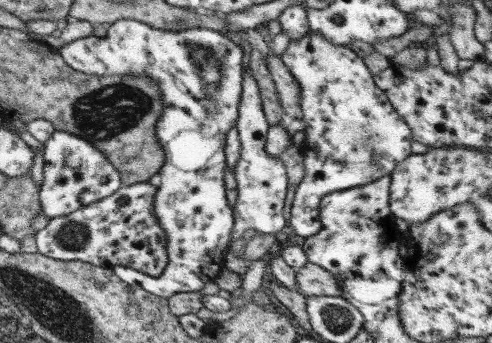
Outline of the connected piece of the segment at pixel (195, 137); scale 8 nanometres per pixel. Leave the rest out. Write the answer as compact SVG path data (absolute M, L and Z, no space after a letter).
M131 19L116 20L106 25L105 37L96 35L78 38L64 44L59 53L67 65L75 71L96 76L135 76L147 75L159 84L161 103L165 105L157 122L157 142L163 148L165 162L159 169L161 185L155 191L155 214L166 236L168 263L159 276L149 276L135 268L119 265L114 273L123 282L141 287L146 294L168 299L179 292L201 291L208 282L225 269L225 255L230 248L231 233L235 217L225 192L223 179L226 168L225 137L237 123L239 101L243 86L241 45L236 45L223 33L209 28L188 28L184 31L166 31L153 28L144 22Z

